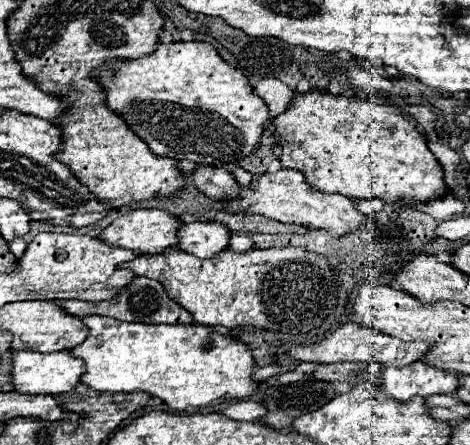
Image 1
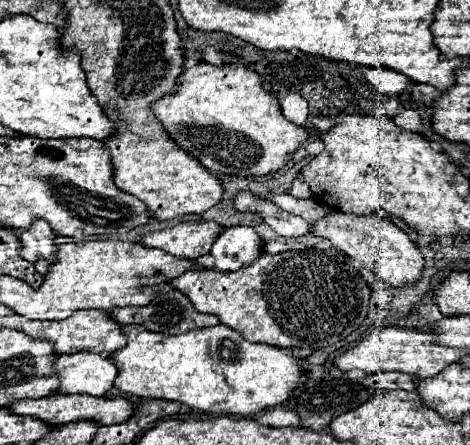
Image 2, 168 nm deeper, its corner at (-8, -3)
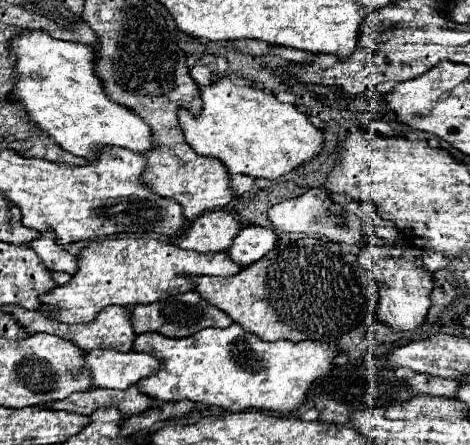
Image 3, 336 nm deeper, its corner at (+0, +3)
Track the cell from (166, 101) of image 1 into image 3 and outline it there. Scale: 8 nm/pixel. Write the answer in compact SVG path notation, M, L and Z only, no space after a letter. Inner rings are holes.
M228 76L218 78L208 86L200 86L198 90L200 90L200 100L202 100L202 110L196 116L190 110L180 108L178 110L180 128L184 132L186 142L192 146L196 154L224 162L224 166L228 168L228 174L246 174L252 178L274 180L298 168L300 164L308 162L322 148L322 132L308 120L308 116L302 114L294 104L278 102L274 94L266 94L264 90L258 90L250 84L238 86Z

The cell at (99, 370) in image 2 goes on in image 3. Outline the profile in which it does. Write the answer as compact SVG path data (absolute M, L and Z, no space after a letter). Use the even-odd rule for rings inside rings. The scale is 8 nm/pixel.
M90 350L84 354L84 364L92 376L94 388L124 390L136 384L140 378L154 374L160 362L142 352L118 352L118 350Z

